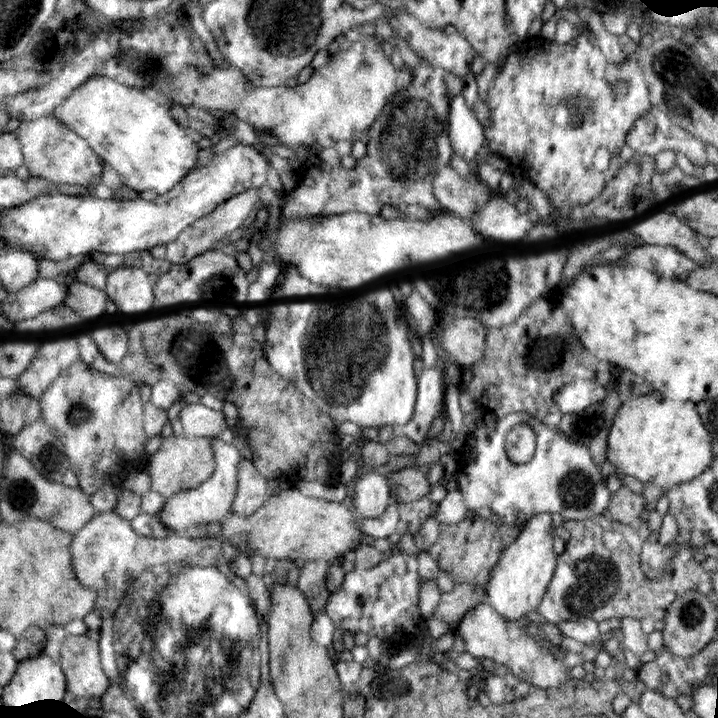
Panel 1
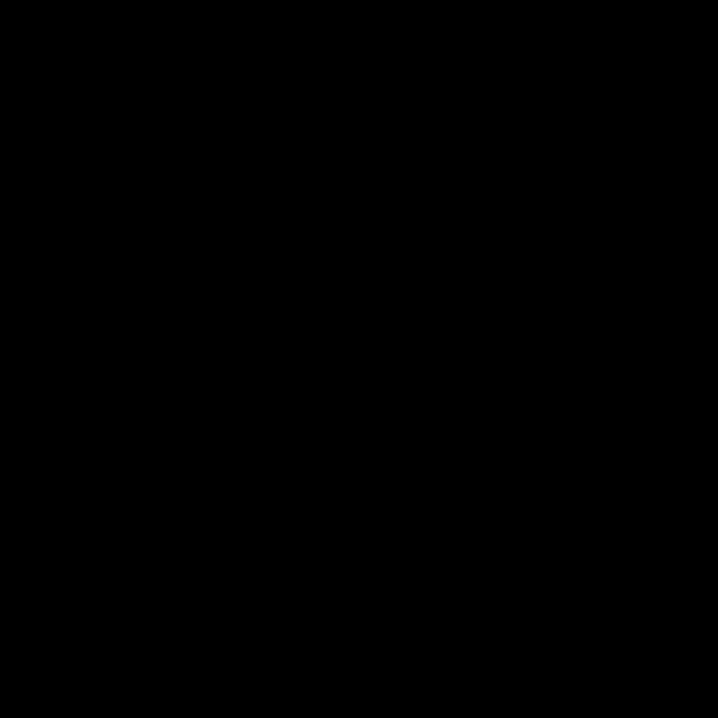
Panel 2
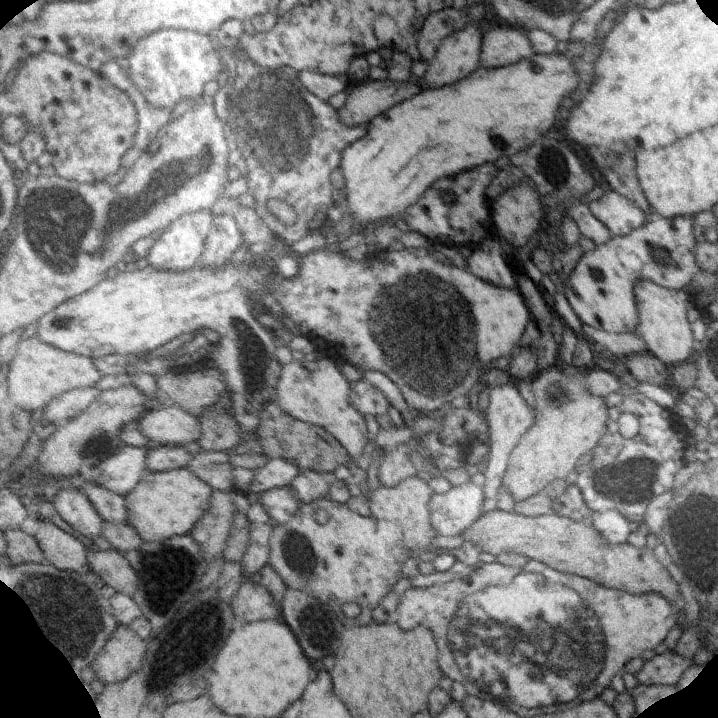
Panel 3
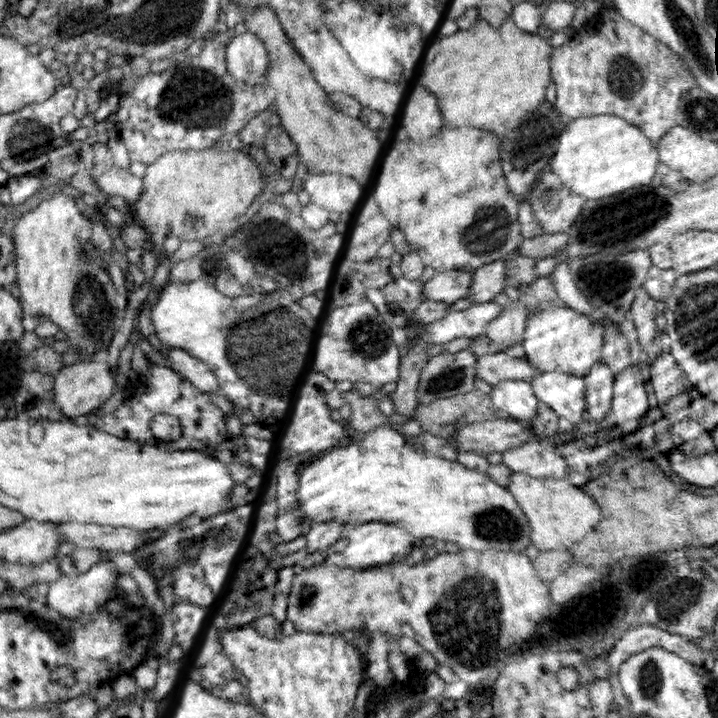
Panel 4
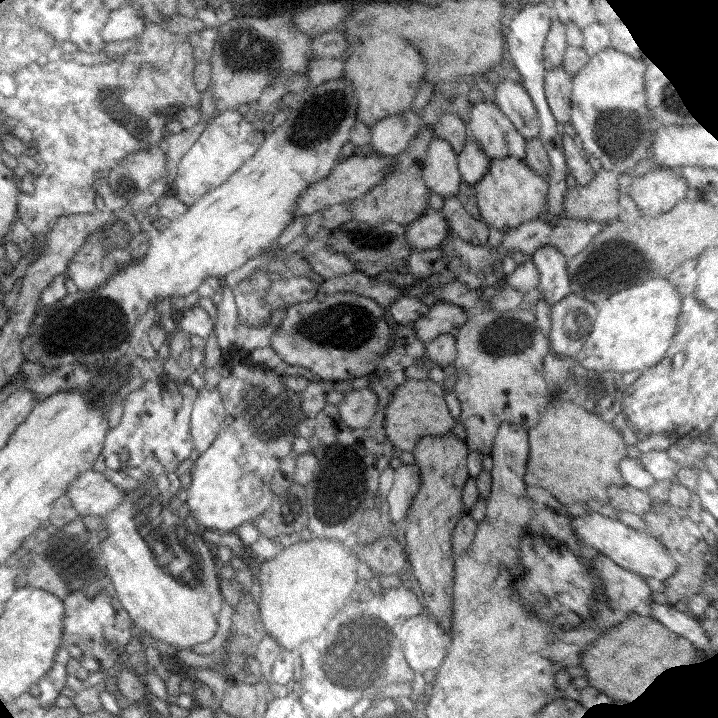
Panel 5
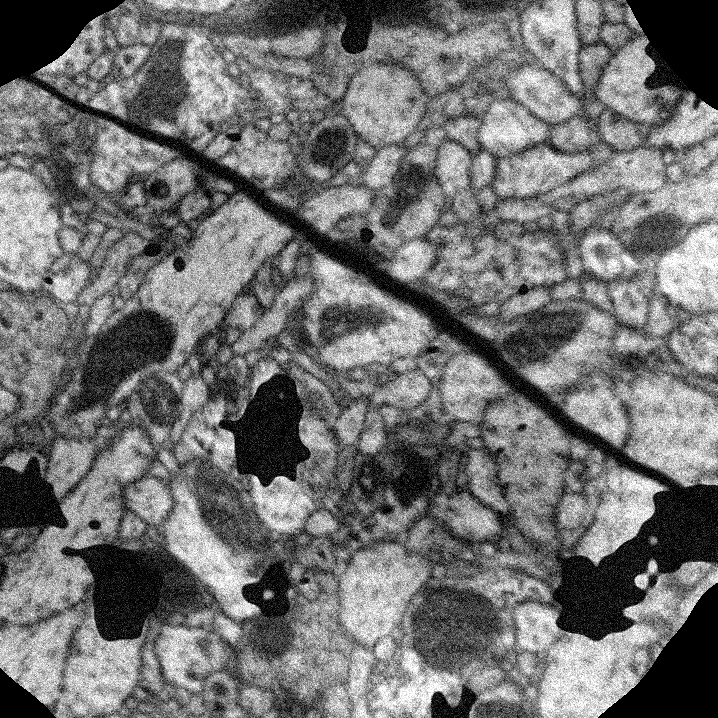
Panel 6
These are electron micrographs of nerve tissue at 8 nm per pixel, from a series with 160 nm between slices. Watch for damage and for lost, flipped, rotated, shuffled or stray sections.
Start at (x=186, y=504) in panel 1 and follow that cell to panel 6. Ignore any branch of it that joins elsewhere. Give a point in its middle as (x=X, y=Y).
(x=481, y=471)

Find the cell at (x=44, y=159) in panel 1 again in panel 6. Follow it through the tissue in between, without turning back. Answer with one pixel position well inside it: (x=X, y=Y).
(x=382, y=102)

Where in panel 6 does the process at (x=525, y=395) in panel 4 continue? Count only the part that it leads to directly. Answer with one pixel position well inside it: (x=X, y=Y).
(x=454, y=163)

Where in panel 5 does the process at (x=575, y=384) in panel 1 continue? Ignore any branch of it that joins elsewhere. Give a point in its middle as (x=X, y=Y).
(x=96, y=629)

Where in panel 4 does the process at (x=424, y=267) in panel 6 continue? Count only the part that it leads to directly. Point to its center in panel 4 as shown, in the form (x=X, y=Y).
(x=494, y=367)

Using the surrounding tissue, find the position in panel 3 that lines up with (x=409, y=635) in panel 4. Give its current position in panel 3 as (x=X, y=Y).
(x=104, y=175)

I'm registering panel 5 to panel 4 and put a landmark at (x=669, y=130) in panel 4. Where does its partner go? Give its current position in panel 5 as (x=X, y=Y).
(x=710, y=314)

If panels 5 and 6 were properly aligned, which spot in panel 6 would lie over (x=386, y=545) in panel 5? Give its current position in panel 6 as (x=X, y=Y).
(x=475, y=520)

